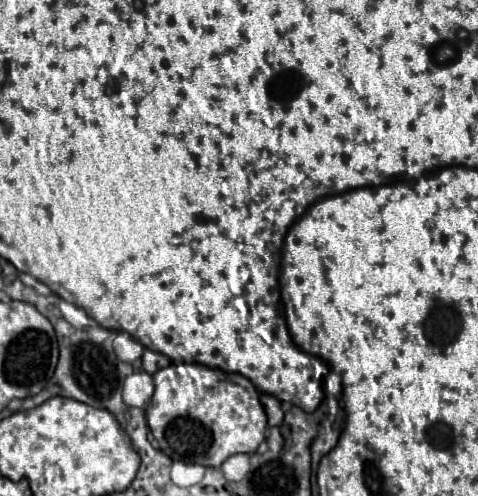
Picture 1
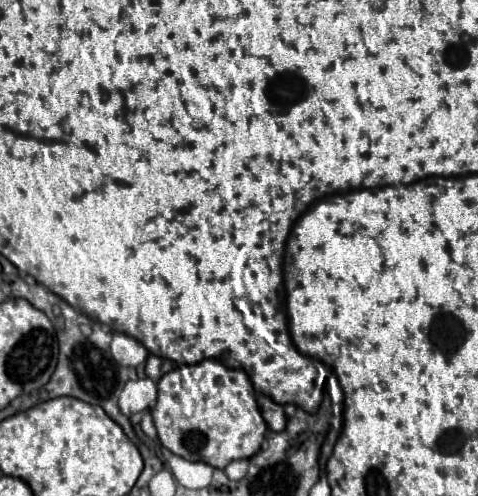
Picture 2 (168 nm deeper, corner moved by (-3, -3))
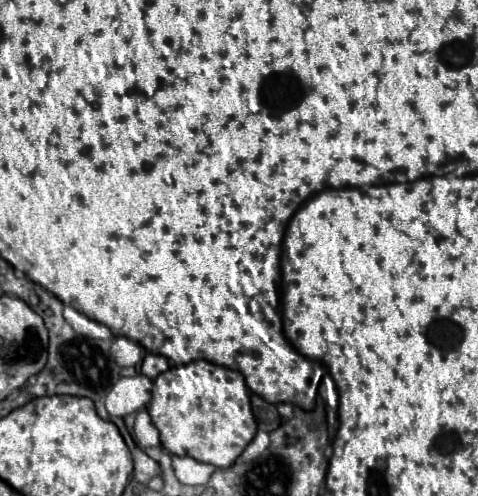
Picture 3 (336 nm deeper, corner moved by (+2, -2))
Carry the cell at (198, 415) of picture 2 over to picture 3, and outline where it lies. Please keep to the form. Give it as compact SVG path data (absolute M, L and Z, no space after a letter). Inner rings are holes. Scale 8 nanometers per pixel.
M204 359L170 367L166 373L160 373L154 379L148 413L166 451L178 457L192 457L214 467L234 465L256 435L248 387L240 371L232 371Z

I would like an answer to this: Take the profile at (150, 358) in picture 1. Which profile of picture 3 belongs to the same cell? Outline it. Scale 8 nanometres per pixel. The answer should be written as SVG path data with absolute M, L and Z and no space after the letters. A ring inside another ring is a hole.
M146 353L144 361L142 361L142 373L148 377L148 379L154 379L156 375L164 373L168 369L168 359L164 359L162 355L152 355L152 353Z

